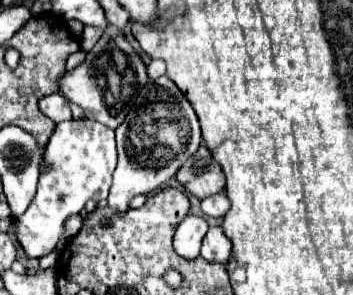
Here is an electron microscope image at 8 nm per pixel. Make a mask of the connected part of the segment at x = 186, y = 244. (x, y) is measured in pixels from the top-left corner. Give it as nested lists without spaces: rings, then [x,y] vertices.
[[[188,214],[176,230],[174,250],[186,260],[194,260],[196,256],[200,256],[200,244],[206,232],[208,232],[208,222],[200,216]]]

